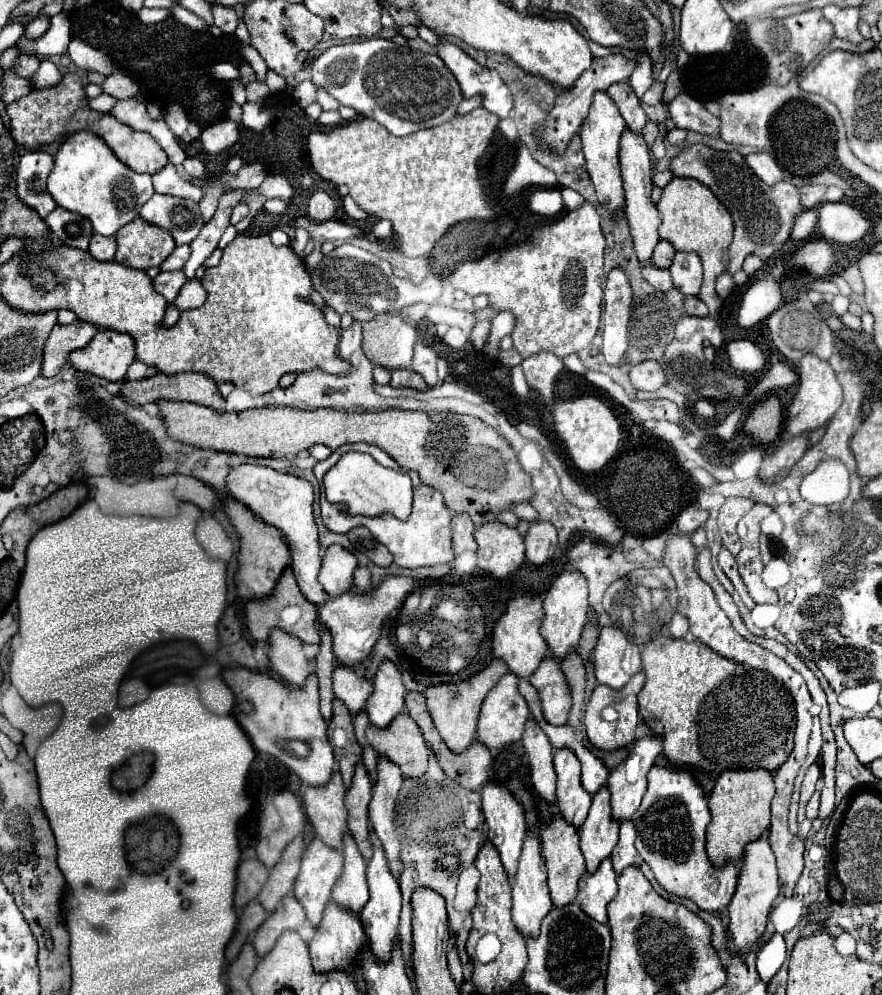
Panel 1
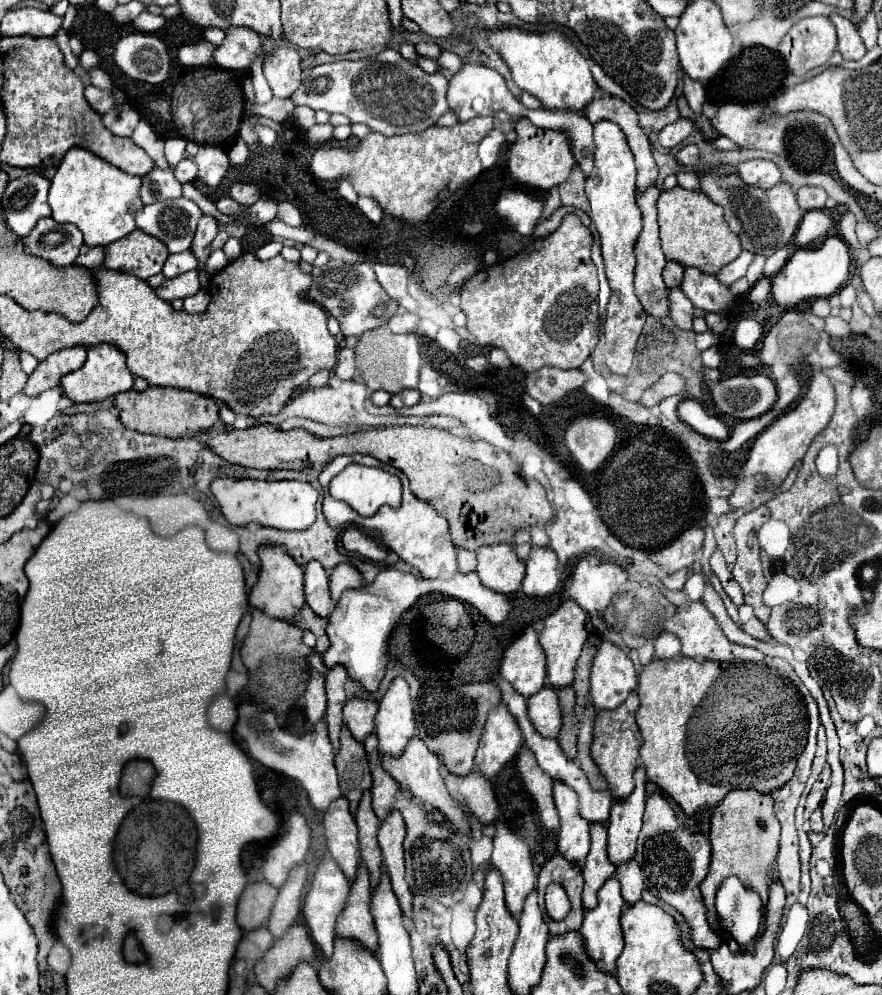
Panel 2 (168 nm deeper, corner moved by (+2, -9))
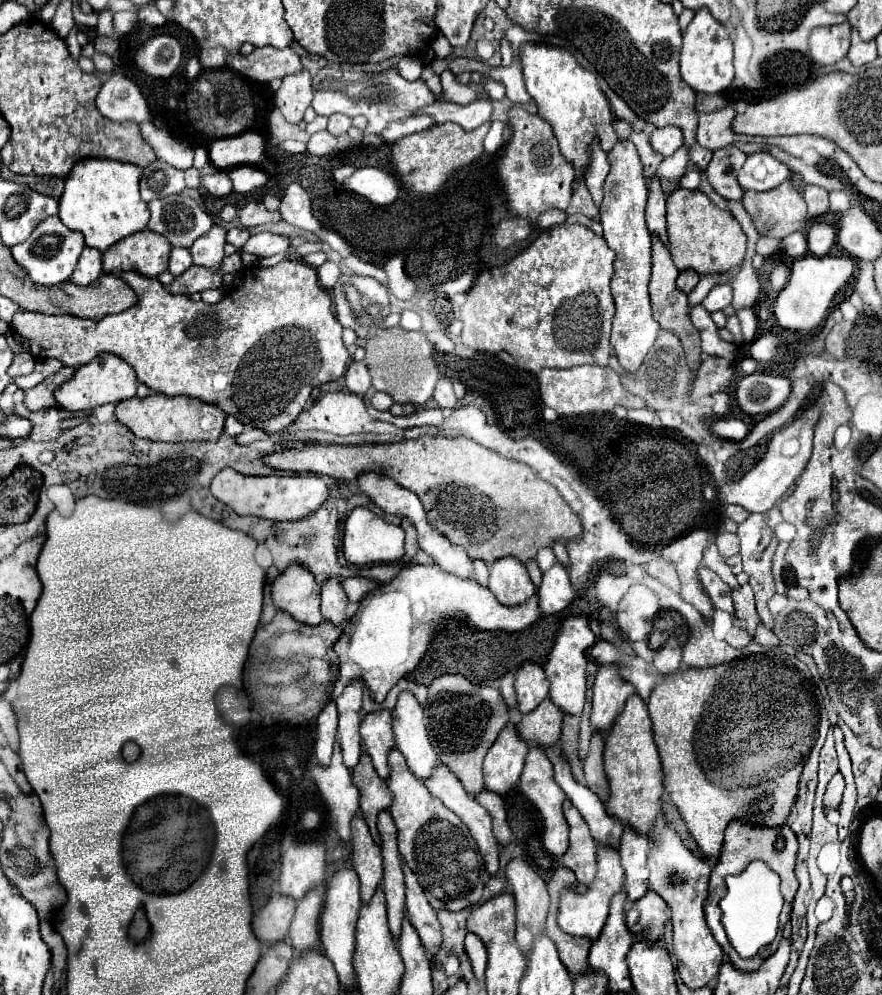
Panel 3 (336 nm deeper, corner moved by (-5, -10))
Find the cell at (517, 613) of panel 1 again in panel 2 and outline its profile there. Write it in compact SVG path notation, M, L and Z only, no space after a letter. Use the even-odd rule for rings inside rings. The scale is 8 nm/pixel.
M526 628L524 634L506 648L500 676L508 680L524 698L536 694L546 682L546 658L538 644L538 634Z

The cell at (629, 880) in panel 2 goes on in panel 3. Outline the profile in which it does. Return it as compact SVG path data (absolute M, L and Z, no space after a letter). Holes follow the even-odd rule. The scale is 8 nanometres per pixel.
M651 889L641 899L633 901L627 911L627 927L637 937L647 933L651 941L659 939L663 935L667 919L669 919L667 903Z

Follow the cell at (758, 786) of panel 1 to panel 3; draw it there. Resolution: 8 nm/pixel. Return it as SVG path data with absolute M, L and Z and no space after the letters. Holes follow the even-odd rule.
M733 819L729 825L727 825L727 831L725 831L725 841L723 841L723 847L721 847L721 857L717 859L713 871L711 871L711 879L709 879L709 895L707 895L707 901L705 901L705 917L707 917L707 925L715 937L715 941L721 943L723 951L727 953L727 957L731 959L731 963L741 969L741 971L755 971L759 969L761 961L763 959L741 959L739 953L731 947L731 941L727 939L727 933L725 929L721 927L721 923L717 923L717 905L719 901L723 899L723 895L727 893L727 887L725 887L725 877L727 875L739 875L747 869L747 865L755 859L763 861L769 865L771 871L775 871L779 877L781 877L781 895L785 899L785 909L783 909L783 923L791 911L791 903L793 903L793 897L795 897L795 891L797 891L797 879L793 875L793 867L795 867L795 857L797 857L797 837L795 833L791 831L789 825L779 825L779 827L767 827L767 825L745 825L743 821L739 819Z

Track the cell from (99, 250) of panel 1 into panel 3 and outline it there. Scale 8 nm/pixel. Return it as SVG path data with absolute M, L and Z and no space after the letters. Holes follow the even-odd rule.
M85 247L83 253L81 253L81 257L79 257L77 269L71 275L71 281L77 283L77 285L87 285L87 283L93 283L101 273L103 273L101 253L95 251L95 249L91 249L91 247Z

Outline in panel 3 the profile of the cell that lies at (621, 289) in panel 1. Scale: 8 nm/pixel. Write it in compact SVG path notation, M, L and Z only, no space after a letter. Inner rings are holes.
M617 141L613 149L607 153L611 171L605 181L605 197L599 207L601 225L605 233L607 245L617 253L615 255L615 271L611 277L611 293L615 301L615 317L611 331L611 345L615 347L615 357L621 367L629 373L635 373L651 345L655 343L659 323L655 323L651 315L649 303L649 275L651 275L651 233L645 223L645 201L647 201L647 181L643 177L643 163L635 145L631 141Z

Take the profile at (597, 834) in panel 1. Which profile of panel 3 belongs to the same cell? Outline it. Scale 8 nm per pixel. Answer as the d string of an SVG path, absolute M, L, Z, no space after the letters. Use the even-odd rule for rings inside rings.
M599 845L597 847L597 875L593 883L589 885L587 893L577 893L574 886L567 887L561 893L559 901L559 927L575 937L589 937L591 941L599 937L599 931L603 929L603 923L609 915L609 901L615 893L623 889L623 869L619 863L619 853L615 847Z

